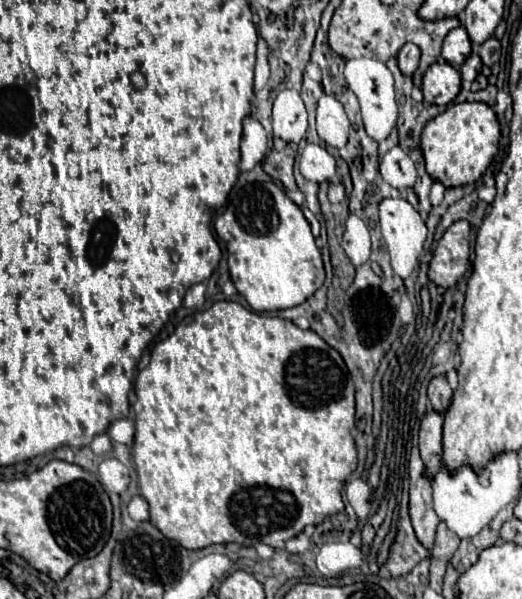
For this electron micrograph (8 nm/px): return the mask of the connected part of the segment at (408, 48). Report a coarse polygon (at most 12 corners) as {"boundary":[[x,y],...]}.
{"boundary":[[407,43],[397,53],[403,75],[413,75],[419,65],[419,47]]}

